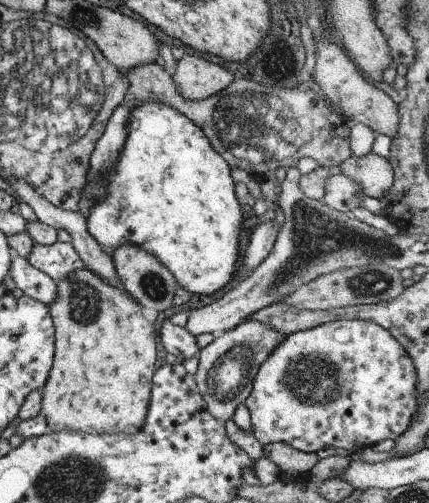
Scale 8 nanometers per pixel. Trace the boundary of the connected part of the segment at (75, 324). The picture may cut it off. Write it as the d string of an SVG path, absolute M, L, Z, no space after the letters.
M82 268L70 272L64 279L55 282L54 301L47 306L49 309L53 333L53 362L46 378L41 392L41 412L45 417L47 428L52 431L79 431L84 434L94 433L124 433L128 435L135 434L144 423L146 408L149 402L151 392L151 377L154 375L154 362L156 360L156 330L152 322L147 322L142 316L141 307L134 301L122 287L112 287L105 281L102 281L94 272Z

